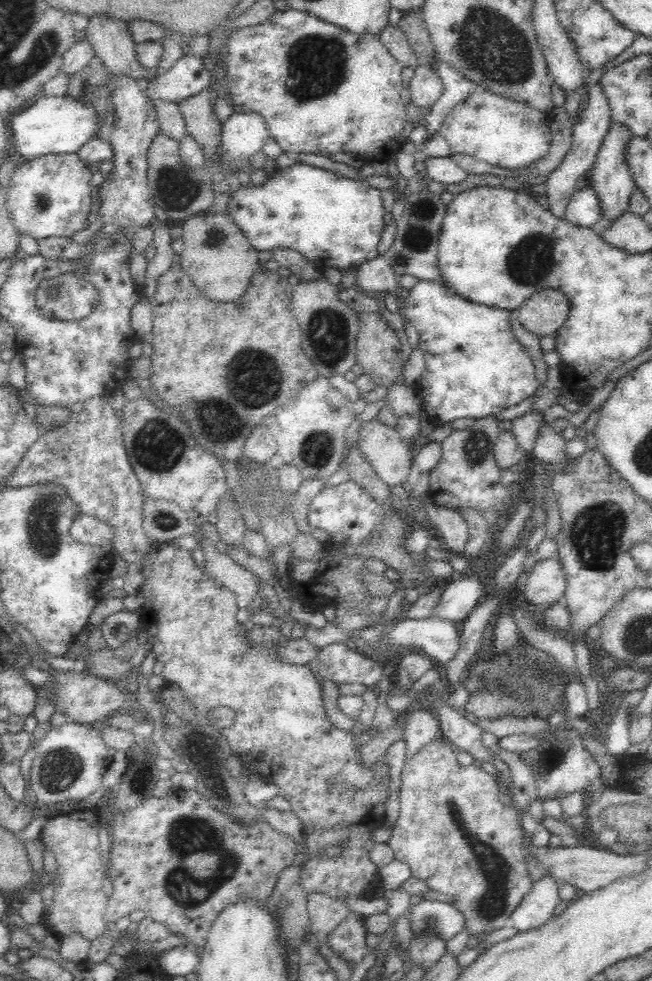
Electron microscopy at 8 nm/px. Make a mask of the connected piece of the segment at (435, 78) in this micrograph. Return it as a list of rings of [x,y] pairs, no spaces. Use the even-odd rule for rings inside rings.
[[[420,64],[409,82],[411,103],[423,111],[431,107],[443,93],[443,84],[436,71]]]

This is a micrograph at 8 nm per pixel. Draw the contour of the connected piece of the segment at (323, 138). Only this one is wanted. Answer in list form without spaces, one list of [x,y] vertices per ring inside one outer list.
[[[290,8],[285,11],[276,11],[271,18],[259,25],[247,26],[236,29],[230,33],[228,38],[228,58],[227,65],[227,87],[231,92],[232,102],[235,112],[247,113],[254,111],[260,113],[268,125],[268,136],[274,139],[282,147],[283,152],[288,153],[315,153],[330,154],[336,152],[356,153],[360,158],[372,158],[373,161],[384,161],[388,156],[392,156],[400,143],[404,141],[402,130],[406,124],[405,103],[400,99],[400,90],[402,90],[402,70],[396,58],[388,52],[388,49],[382,41],[371,34],[356,34],[346,29],[326,22],[313,14]]]

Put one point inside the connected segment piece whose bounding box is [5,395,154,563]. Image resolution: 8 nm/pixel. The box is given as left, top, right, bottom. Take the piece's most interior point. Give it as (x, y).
(86, 454)

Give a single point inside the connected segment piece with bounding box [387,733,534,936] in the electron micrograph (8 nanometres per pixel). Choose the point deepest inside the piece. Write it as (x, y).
(453, 832)

